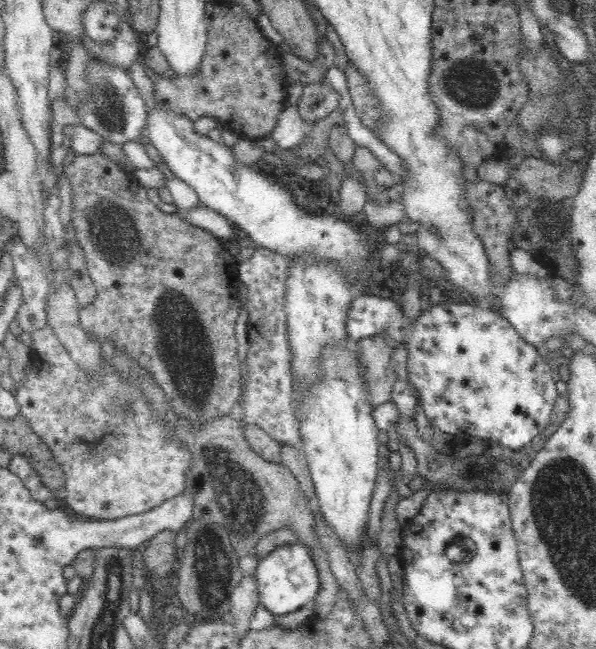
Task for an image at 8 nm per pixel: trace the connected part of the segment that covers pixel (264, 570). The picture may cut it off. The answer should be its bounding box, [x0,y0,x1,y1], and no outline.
[254,540,320,616]

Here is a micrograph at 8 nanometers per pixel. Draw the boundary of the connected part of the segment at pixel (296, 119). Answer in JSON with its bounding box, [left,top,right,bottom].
[272,105,313,150]

